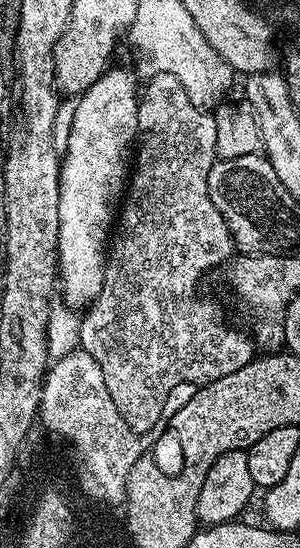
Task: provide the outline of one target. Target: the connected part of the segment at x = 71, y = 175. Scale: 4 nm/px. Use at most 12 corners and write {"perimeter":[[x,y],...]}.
{"perimeter":[[138,77],[79,94],[60,162],[63,302],[101,293],[138,141]]}

